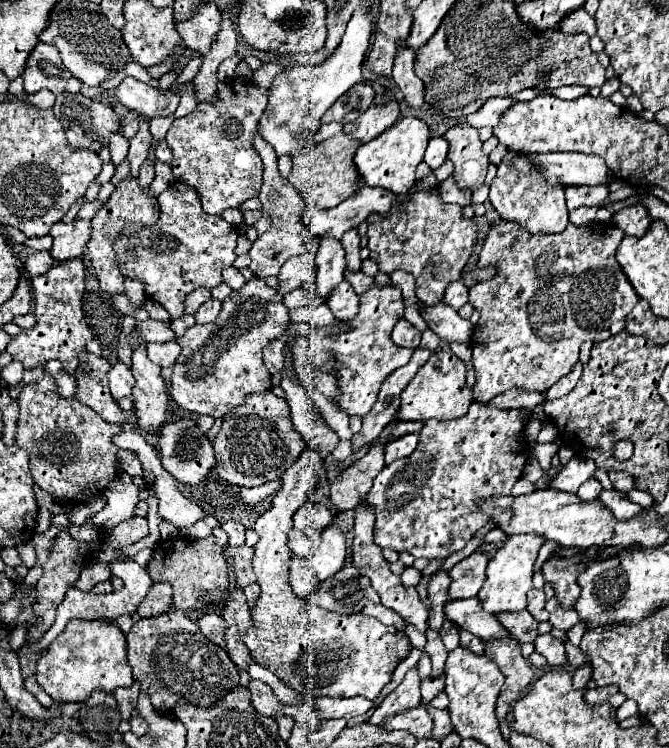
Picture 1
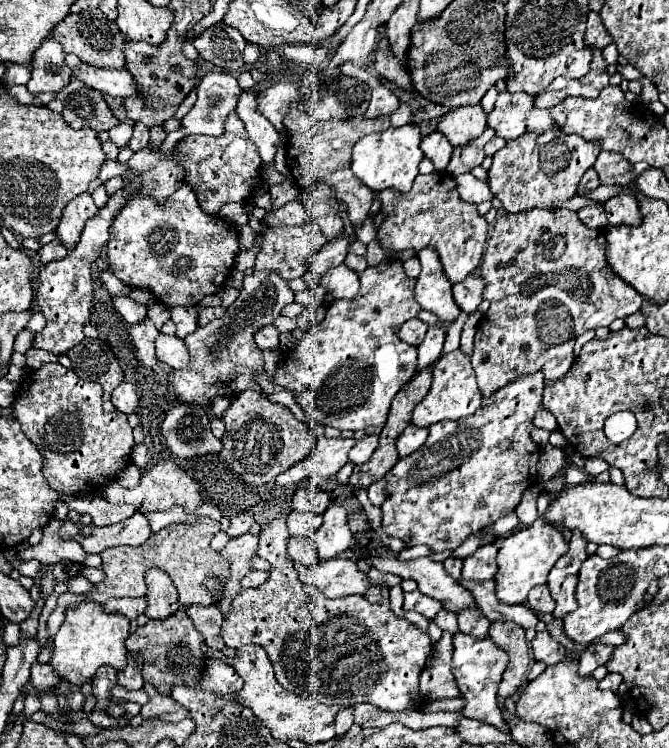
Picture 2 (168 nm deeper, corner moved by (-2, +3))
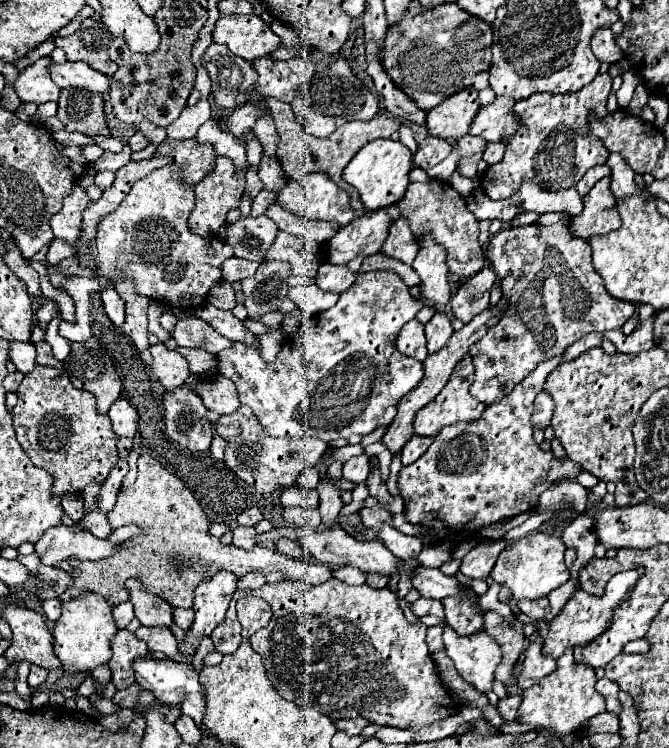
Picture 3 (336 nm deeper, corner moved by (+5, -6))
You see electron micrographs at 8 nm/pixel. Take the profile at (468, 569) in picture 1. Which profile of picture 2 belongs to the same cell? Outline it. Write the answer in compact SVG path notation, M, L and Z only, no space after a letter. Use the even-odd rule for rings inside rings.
M484 544L480 546L472 556L468 556L464 560L464 566L462 566L462 578L464 580L472 580L472 582L484 582L484 580L490 580L494 578L498 566L494 562L496 558L496 544Z

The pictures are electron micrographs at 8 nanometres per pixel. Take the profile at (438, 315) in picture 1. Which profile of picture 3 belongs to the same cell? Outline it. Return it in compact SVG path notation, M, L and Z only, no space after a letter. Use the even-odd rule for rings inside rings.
M433 237L423 239L419 253L413 261L413 269L421 277L421 295L423 301L435 301L435 309L443 311L451 299L451 285L447 283L447 253L445 247L439 245Z

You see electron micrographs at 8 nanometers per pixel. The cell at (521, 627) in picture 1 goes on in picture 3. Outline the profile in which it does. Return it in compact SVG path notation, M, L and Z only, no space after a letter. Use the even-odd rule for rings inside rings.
M419 565L415 571L413 587L421 593L421 597L429 597L429 599L463 595L463 585L455 577L447 577L439 569L423 567L423 565Z

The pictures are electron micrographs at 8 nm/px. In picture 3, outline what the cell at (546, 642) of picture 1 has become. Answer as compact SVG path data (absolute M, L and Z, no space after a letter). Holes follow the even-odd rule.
M533 641L527 651L525 651L525 659L523 659L523 665L521 665L521 671L515 679L515 685L519 689L529 689L533 687L535 683L539 683L543 677L547 677L549 673L555 671L555 661L551 657L545 657L541 655L541 643Z

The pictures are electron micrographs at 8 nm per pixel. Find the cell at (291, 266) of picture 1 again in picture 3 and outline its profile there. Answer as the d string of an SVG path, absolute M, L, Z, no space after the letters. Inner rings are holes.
M365 211L361 217L355 217L345 225L331 241L329 261L337 265L347 265L357 255L379 253L383 241L389 235L393 219L387 211Z

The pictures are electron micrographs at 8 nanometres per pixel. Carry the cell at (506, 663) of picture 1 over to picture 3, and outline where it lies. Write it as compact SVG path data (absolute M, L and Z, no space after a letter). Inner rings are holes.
M485 611L485 625L483 629L501 645L503 649L503 659L497 665L495 679L501 683L509 683L513 677L513 667L515 661L519 659L523 645L525 645L525 635L523 631L515 629L507 617L495 613L495 611Z

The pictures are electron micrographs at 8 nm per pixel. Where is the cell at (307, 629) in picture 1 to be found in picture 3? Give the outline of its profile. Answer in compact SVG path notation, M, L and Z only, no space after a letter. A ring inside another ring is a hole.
M289 579L273 585L263 585L261 589L253 591L239 589L231 599L225 623L221 623L211 635L213 645L219 653L233 653L241 643L241 623L235 615L235 601L243 595L257 595L265 599L273 609L269 625L251 635L249 641L253 649L263 657L267 675L283 699L317 709L329 719L367 717L377 725L391 725L399 729L421 729L461 711L461 705L451 699L445 685L441 683L437 667L429 655L425 643L427 627L411 625L405 619L393 591L373 589L369 585L351 587L339 579L329 579L323 585Z

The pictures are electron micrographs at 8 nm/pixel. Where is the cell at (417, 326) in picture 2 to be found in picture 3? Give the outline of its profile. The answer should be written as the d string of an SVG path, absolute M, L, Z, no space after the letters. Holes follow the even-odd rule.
M411 319L409 323L403 325L399 339L397 339L397 349L407 355L413 357L417 361L425 361L427 353L427 339L425 339L425 325L419 323L417 319Z

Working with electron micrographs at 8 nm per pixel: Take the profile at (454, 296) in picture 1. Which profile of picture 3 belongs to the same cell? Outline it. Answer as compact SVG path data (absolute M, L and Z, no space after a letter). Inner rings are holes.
M483 267L481 273L467 281L467 287L459 287L457 295L451 299L453 315L463 323L469 323L477 313L485 311L489 307L489 293L495 279L497 275L489 267Z

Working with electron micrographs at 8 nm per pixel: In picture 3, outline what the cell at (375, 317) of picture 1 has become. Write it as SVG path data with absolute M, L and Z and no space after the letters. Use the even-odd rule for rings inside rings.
M369 271L357 275L355 283L331 309L303 321L299 331L284 340L275 363L265 363L259 347L239 341L217 355L219 373L235 383L239 401L251 407L265 433L271 437L317 437L331 443L341 437L347 439L353 433L369 435L379 425L389 425L393 421L401 397L413 391L419 379L423 379L421 363L401 355L397 349L401 327L415 319L421 307L423 303L411 297L409 287L399 275L389 271Z

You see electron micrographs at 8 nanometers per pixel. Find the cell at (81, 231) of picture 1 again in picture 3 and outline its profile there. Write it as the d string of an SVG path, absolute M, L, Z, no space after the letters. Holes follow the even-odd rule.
M75 183L73 191L63 199L63 209L51 217L51 229L53 235L67 241L67 243L77 243L81 235L81 221L83 221L83 211L91 199L87 197L85 189Z

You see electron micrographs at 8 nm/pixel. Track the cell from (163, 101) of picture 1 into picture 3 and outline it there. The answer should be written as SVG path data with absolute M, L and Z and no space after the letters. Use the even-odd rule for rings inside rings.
M51 61L49 73L51 73L53 81L65 89L85 87L85 89L101 93L101 95L109 91L109 79L103 73L87 67L87 63L71 63L71 61L55 63L55 61Z

